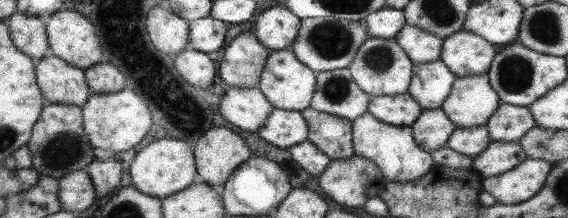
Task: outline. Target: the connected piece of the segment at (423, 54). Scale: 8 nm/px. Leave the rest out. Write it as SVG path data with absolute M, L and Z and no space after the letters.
M403 26L394 39L414 64L440 59L442 39L418 27Z

